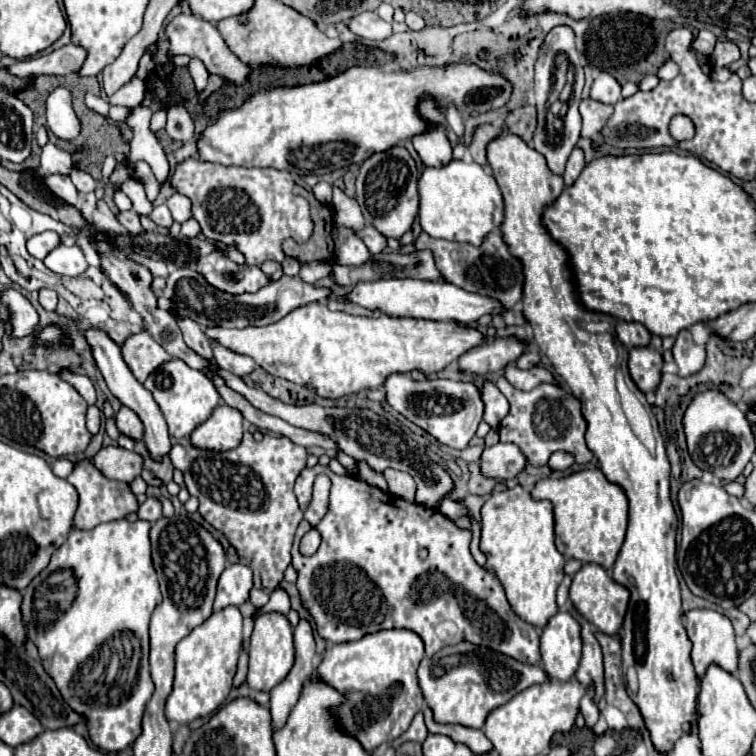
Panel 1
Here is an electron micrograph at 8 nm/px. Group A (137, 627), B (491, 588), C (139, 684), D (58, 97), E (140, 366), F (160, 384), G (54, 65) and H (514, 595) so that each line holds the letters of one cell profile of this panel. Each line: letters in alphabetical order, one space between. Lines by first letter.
A C
B
D
E
F
G
H

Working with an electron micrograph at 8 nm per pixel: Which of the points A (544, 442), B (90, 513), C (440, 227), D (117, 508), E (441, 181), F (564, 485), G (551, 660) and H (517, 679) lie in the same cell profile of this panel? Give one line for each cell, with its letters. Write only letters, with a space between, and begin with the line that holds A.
A
B D
C E
F
G
H

